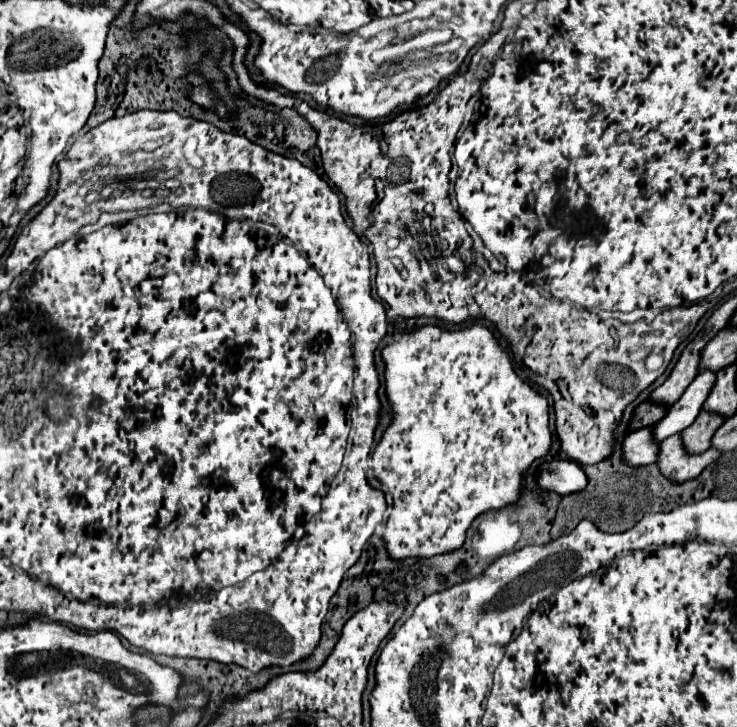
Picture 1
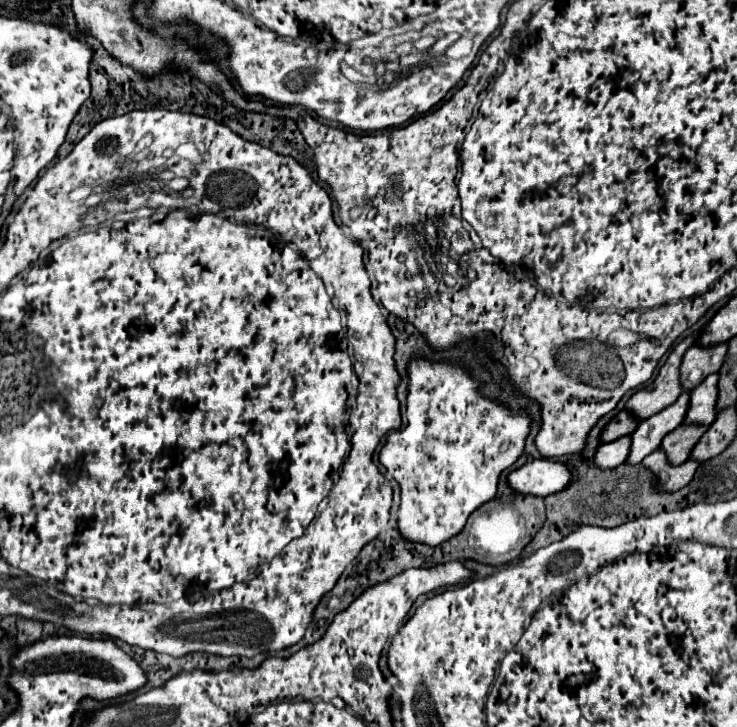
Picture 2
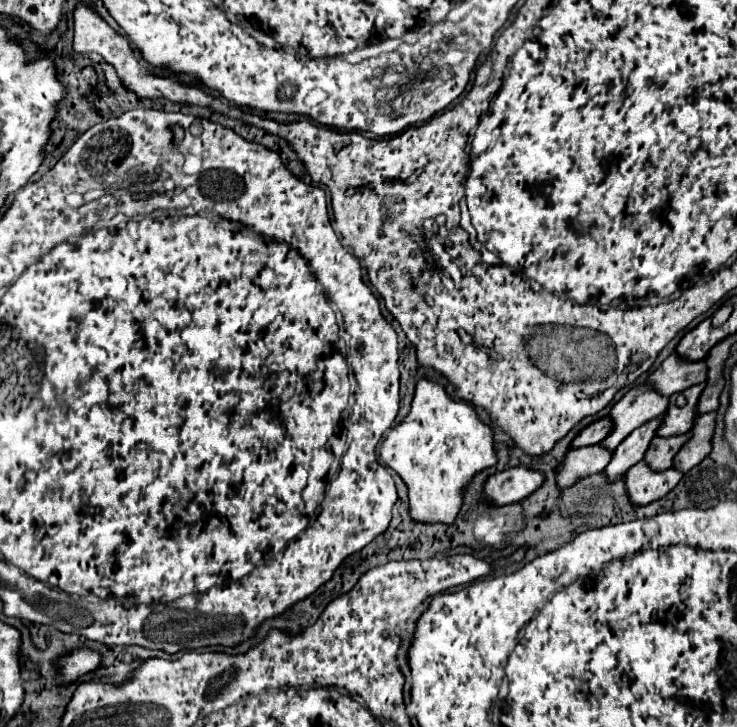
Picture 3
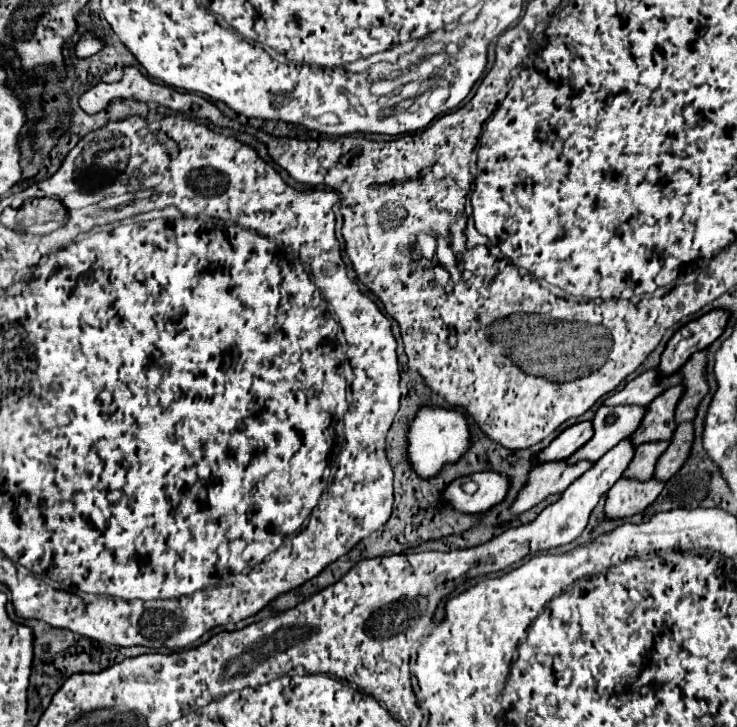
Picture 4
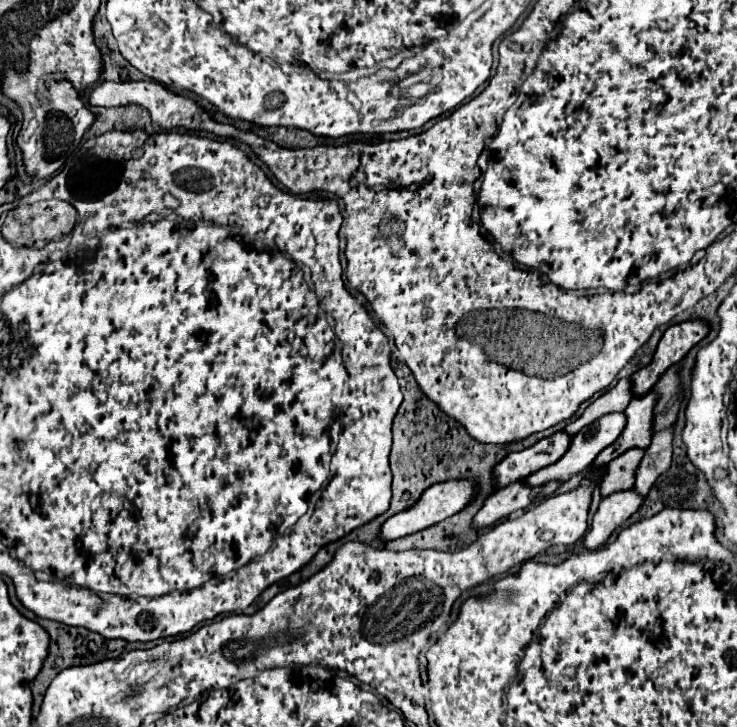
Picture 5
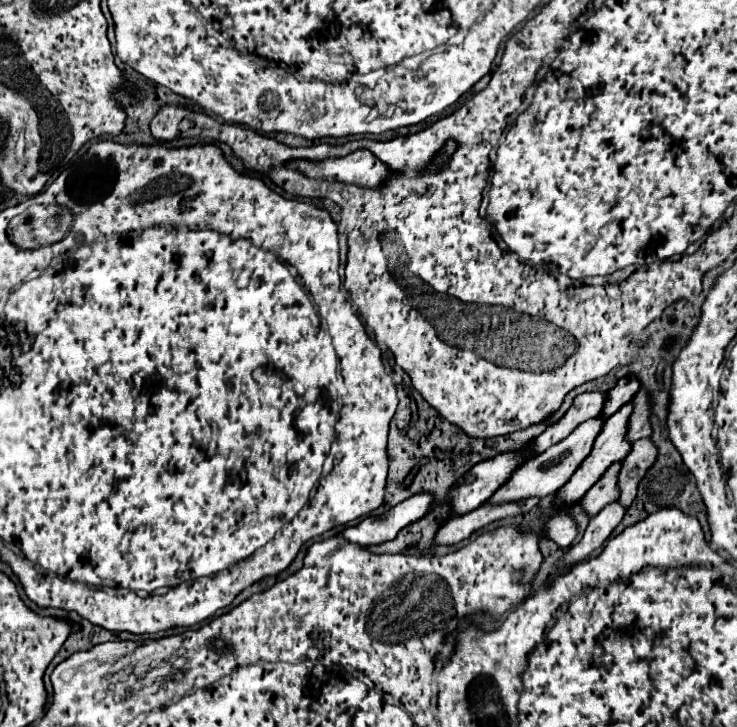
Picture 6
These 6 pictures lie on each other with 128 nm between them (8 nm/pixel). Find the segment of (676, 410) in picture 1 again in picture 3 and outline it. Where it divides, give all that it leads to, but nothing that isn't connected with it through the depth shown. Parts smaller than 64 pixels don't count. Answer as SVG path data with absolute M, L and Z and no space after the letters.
M654 418L650 422L646 422L644 426L636 428L612 454L612 460L610 464L604 468L604 476L608 482L616 482L620 480L628 468L632 468L634 464L638 464L642 458L644 458L644 452L650 444L650 440L654 438L654 432L656 428L660 426L660 418Z

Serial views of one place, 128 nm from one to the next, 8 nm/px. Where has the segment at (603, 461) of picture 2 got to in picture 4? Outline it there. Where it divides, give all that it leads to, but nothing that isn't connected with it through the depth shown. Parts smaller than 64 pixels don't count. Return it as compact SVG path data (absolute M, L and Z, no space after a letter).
M564 460L538 464L528 472L528 480L524 488L518 492L516 500L510 506L512 514L520 514L542 502L550 494L564 492L576 478L580 478L592 462L576 462L568 466Z

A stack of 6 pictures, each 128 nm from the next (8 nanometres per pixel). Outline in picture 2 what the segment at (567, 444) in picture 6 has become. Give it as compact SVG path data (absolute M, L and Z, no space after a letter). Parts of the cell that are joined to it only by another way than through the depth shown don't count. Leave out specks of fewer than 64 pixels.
M698 332L690 334L678 346L674 346L674 350L670 352L666 364L660 368L654 382L636 390L632 394L632 398L626 402L626 410L632 412L632 416L636 416L638 422L654 416L656 412L664 410L674 400L678 400L678 396L682 394L682 388L680 388L680 382L678 382L678 366L680 366L682 354L694 344L696 336L698 336Z

